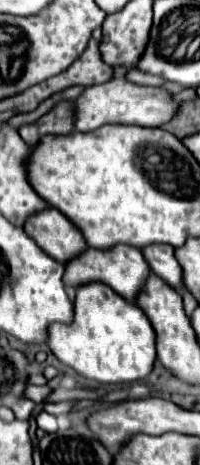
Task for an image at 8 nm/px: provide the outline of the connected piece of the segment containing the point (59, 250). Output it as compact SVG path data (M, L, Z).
M47 208L43 212L33 214L25 232L57 262L71 262L79 254L83 254L89 246L79 228L75 228L69 218L61 214L57 208Z

